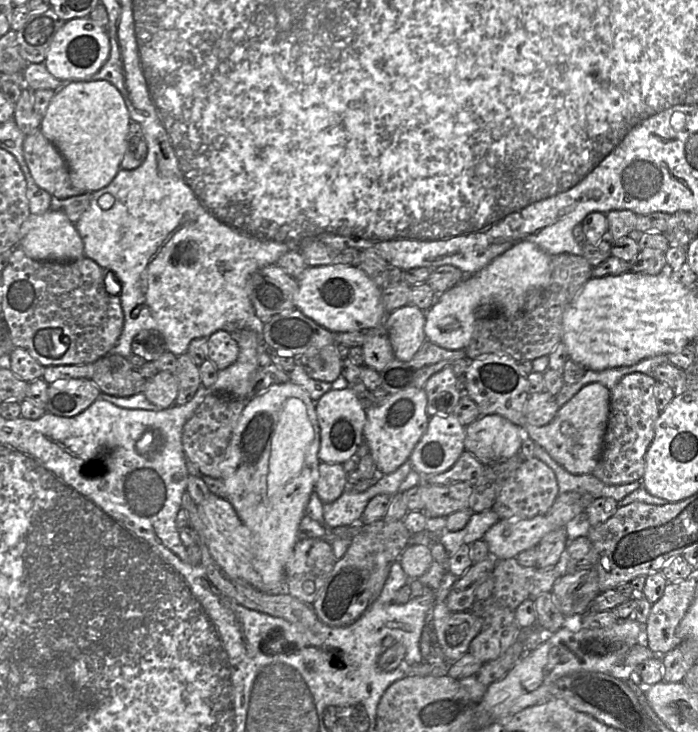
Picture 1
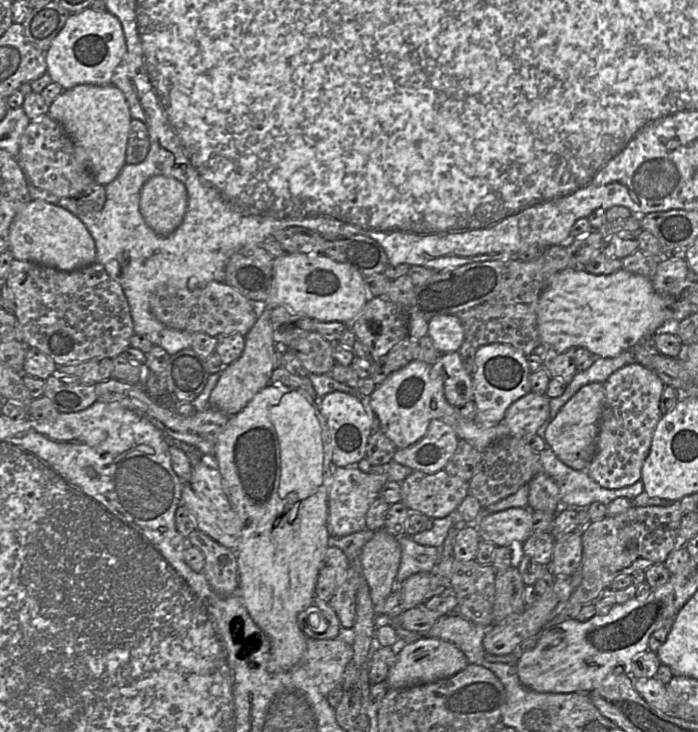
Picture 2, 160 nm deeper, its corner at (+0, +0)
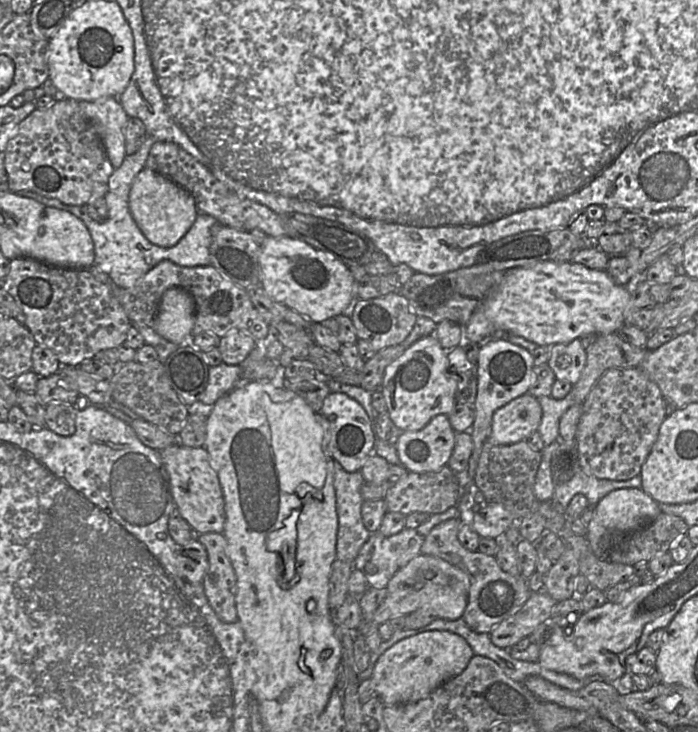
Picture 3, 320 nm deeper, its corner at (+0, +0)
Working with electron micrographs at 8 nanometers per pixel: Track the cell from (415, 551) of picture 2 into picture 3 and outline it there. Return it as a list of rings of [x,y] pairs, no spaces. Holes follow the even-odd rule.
[[[404,528],[388,537],[376,531],[361,547],[353,566],[364,573],[370,588],[386,588],[399,569],[421,554],[423,542],[415,529]]]

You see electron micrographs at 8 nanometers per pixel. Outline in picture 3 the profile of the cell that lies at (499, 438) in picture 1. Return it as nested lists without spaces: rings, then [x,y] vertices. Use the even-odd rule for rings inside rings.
[[[429,335],[412,344],[385,370],[381,391],[386,411],[401,431],[419,431],[440,414],[448,415],[456,405],[457,382],[448,368],[447,351],[435,336]]]

